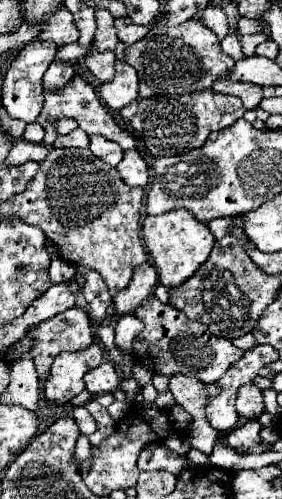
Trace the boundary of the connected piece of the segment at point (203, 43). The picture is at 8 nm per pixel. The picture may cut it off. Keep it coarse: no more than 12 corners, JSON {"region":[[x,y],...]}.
{"region":[[199,19],[125,49],[139,97],[211,87],[235,63]]}

